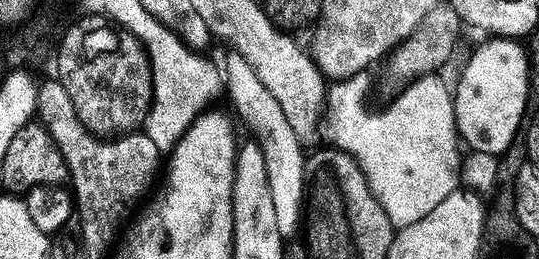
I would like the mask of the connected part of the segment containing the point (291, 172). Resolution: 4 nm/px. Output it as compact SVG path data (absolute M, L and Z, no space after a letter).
M232 56L224 66L224 76L228 78L228 92L236 110L237 119L244 122L257 139L263 150L268 168L268 179L277 213L277 225L286 242L301 235L304 224L308 178L306 182L306 158L300 142L301 135L294 123L284 112L279 101L269 89L269 85L260 80L257 70L240 56Z

